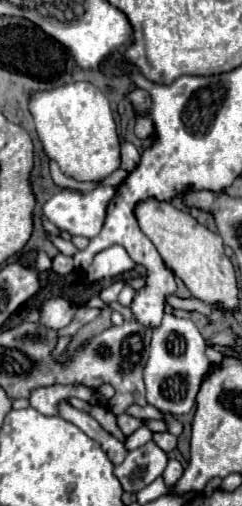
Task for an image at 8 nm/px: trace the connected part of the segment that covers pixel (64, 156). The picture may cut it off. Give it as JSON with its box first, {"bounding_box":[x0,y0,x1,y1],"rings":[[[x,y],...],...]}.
{"bounding_box":[27,81,119,181],"rings":[[[87,81],[67,83],[49,91],[29,91],[27,105],[43,151],[75,181],[99,181],[119,167],[119,135],[109,101],[101,89]]]}

